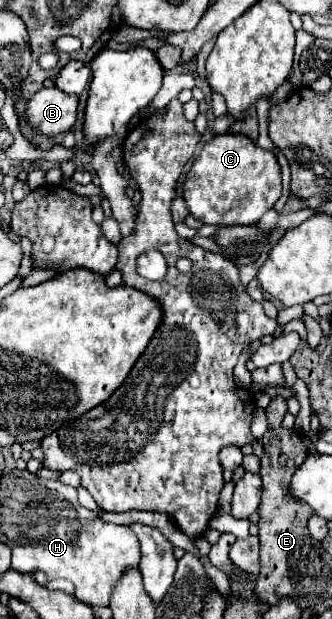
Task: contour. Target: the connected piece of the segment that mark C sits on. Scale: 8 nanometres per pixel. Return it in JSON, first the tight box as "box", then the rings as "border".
{"box":[183,134,281,224],"border":[[[221,134],[209,140],[193,162],[187,178],[183,184],[187,210],[203,224],[255,224],[281,198],[281,170],[275,154],[259,148],[241,134]]]}

